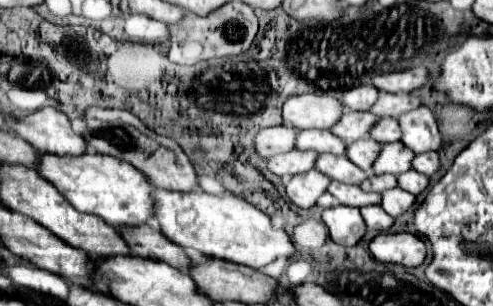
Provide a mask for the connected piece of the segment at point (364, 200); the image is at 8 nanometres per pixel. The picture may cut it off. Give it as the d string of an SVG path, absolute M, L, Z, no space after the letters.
M331 181L327 189L341 205L351 205L351 207L365 207L365 205L379 205L381 195L379 193L365 193L357 185L345 185L339 181Z

